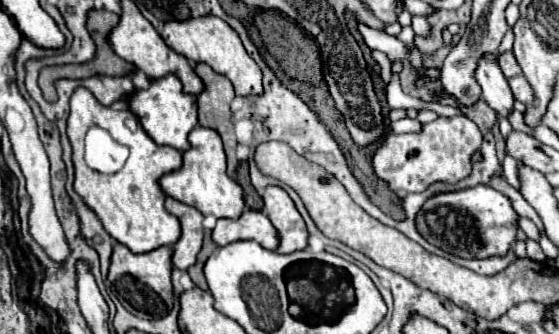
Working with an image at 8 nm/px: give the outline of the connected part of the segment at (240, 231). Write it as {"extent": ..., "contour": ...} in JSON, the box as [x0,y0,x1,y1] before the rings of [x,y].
{"extent":[213,210,279,250],"contour":[[[245,210],[239,220],[221,218],[213,230],[217,246],[227,246],[237,240],[257,240],[267,250],[277,250],[279,234],[271,220],[257,210]]]}

